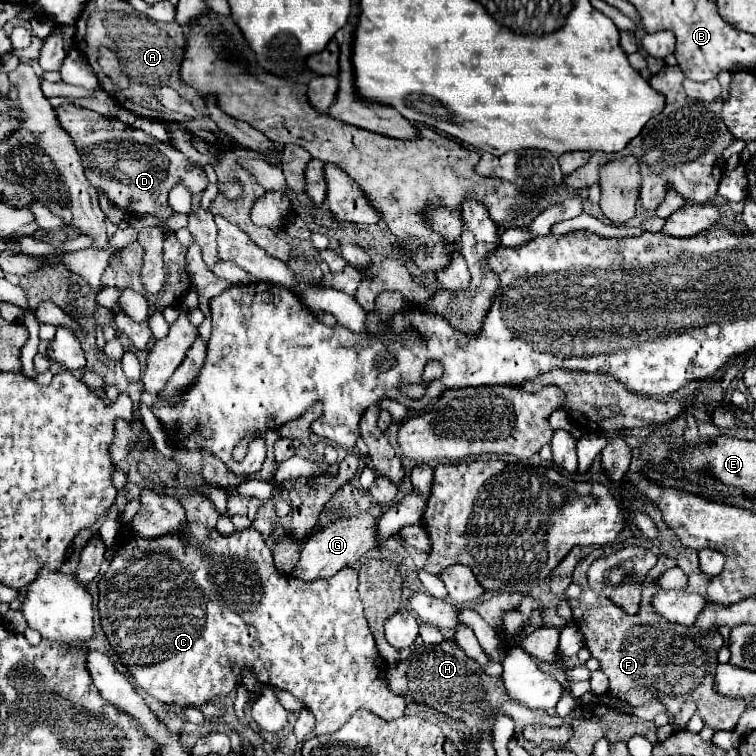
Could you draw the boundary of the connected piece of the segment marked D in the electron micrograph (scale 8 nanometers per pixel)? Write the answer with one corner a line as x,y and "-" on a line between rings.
72,103
56,107
56,113
60,125
76,143
88,181
96,189
104,191
108,199
128,215
154,215
166,219
172,215
168,193
178,181
184,181
192,195
202,193
208,185
206,173
200,167
192,165
184,153
176,151
168,143
156,141
144,131
138,131
114,117
102,117
96,111
76,107

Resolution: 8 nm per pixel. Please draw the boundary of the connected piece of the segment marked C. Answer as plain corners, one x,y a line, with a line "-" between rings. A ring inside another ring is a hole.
188,523
186,533
164,535
164,537
152,539
152,541
140,541
138,537
132,541
126,541
124,547
110,561
110,567
104,573
104,577
98,581
98,589
100,589
98,613
100,613
102,629
104,629
110,645
114,649
118,649
116,655
120,657
120,661
128,669
128,673
134,677
134,681
148,695
156,697
162,703
174,703
178,707
182,707
182,705
200,707
204,703
220,699
224,695
228,695
234,689
234,685
240,683
242,667
250,667
252,673
258,677
258,681
272,685
276,689
290,691
296,699
300,699
306,705
306,709
316,717
314,735
326,735
326,733
338,731
352,717
352,713
356,709
368,709
374,715
382,717
384,721
392,721
392,719
398,719
404,715
404,709
406,709
404,697
394,695
388,689
388,683
386,683
388,663
378,655
374,637
372,637
368,621
364,617
362,601
358,597
358,571
354,567
344,567
330,579
316,579
316,581
306,583
302,579
296,579
290,575
280,575
276,571
276,567
272,565
272,551
266,547
266,543
262,541
262,535
256,529
248,527
244,531
234,531
232,535
222,537
216,529
206,529
202,523
198,523
198,525

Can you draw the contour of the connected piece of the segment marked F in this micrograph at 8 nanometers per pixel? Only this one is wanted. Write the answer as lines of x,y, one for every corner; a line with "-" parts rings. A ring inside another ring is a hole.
582,561
574,571
574,583
584,589
578,601
570,601
574,621
584,633
588,651
594,659
598,659
600,671
608,677
612,695
618,695
622,701
628,701
634,707
656,699
666,707
668,717
676,717
684,701
694,701
698,707
696,713
702,717
704,727
710,727
714,731
734,729
740,713
746,707
746,701
726,699
714,691
714,675
718,665
716,653
722,647
722,635
718,633
718,629
700,633
698,629
694,631
694,627
674,625
664,617
656,615
656,611
650,607
656,587
650,585
644,585
642,589
640,611
636,615
628,615
612,601
594,595
594,591
588,587

